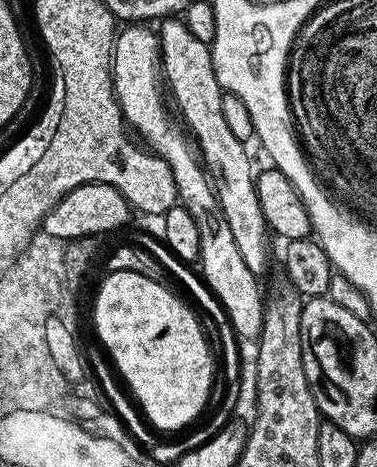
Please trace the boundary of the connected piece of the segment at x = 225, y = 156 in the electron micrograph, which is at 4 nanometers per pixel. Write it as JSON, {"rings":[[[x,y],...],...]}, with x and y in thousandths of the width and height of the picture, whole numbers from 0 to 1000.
{"rings":[[[440,39],[427,54],[427,141],[446,201],[454,212],[459,201],[459,212],[480,236],[477,253],[528,325],[528,340],[557,385],[573,394],[586,454],[592,465],[602,465],[602,484],[623,505],[623,527],[634,531],[655,576],[666,576],[666,585],[684,593],[700,591],[700,580],[714,572],[719,497],[687,448],[671,340],[650,325],[653,308],[639,306],[623,285],[613,285],[602,259],[592,253],[592,197],[570,165],[557,94],[528,88],[528,79],[517,79],[517,71],[507,71],[507,62],[496,62],[496,54],[477,39]]]}

